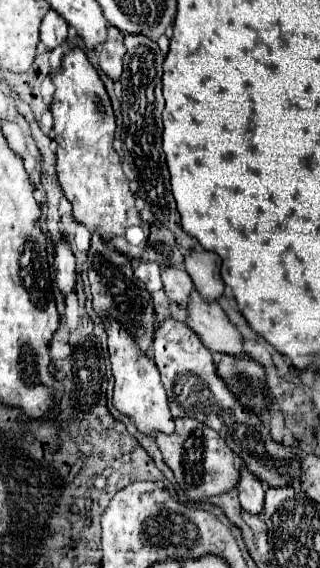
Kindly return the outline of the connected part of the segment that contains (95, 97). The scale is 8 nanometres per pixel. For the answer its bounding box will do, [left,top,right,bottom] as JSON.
[50,47,148,259]

